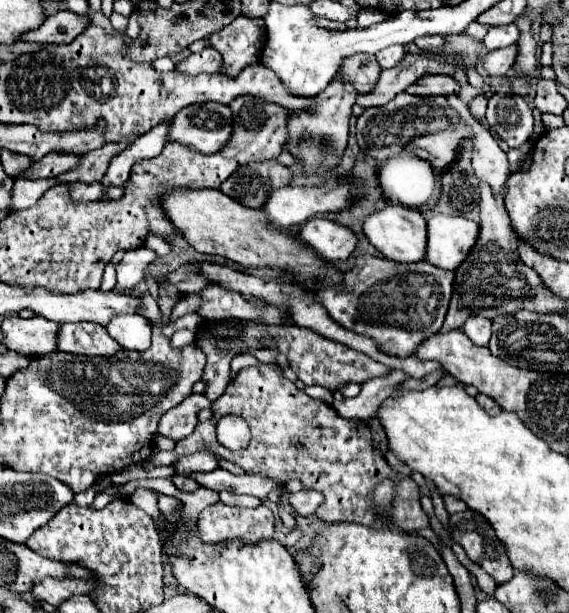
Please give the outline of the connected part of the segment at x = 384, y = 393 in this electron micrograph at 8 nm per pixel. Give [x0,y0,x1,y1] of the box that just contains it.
[333,371,407,421]

